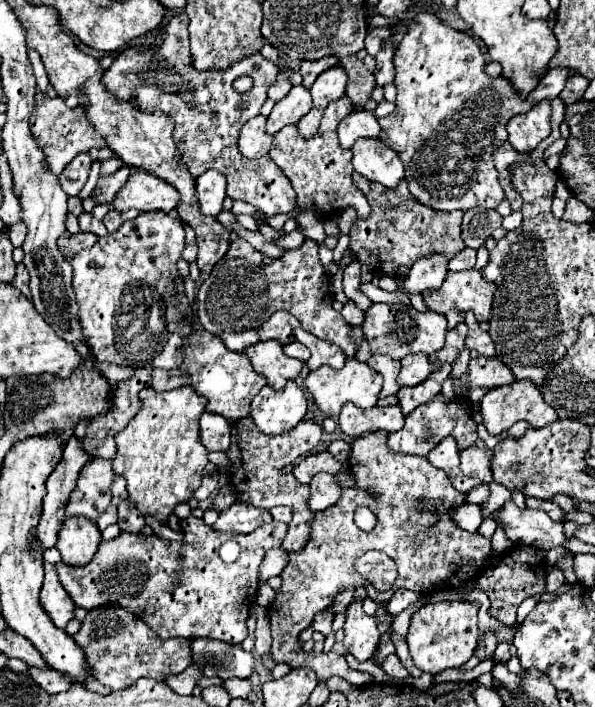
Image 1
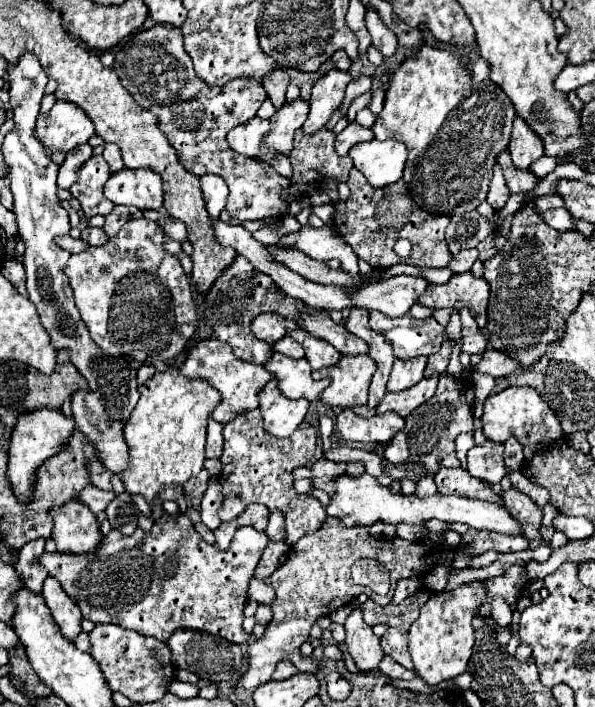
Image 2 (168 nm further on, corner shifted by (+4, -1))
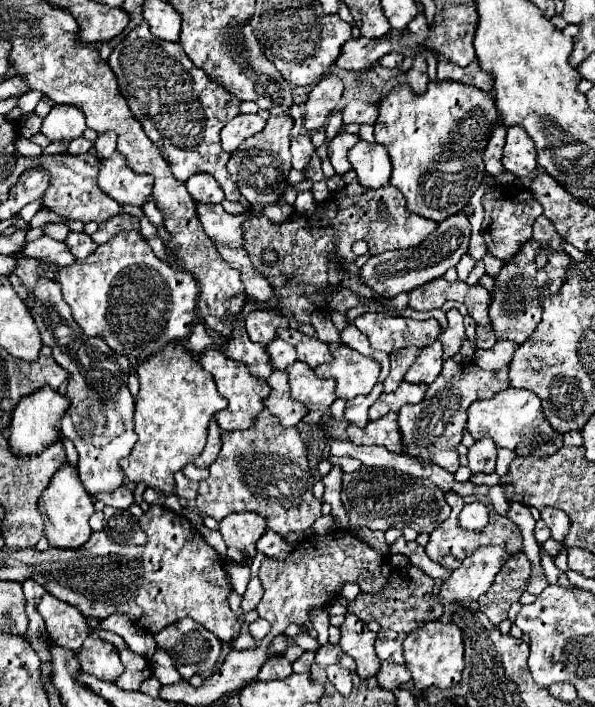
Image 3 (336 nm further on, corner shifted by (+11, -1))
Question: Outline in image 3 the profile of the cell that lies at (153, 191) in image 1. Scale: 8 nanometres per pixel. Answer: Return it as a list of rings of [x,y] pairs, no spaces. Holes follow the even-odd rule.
[[[115,151],[109,159],[101,161],[99,187],[119,205],[127,203],[141,207],[151,195],[153,177],[135,173],[131,167],[127,167],[125,157]]]

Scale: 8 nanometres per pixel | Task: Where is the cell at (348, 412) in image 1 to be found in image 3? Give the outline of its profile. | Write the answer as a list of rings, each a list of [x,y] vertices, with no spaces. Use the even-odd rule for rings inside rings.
[[[389,413],[377,421],[369,421],[365,429],[349,425],[347,435],[355,445],[381,445],[393,453],[405,453],[397,413]]]

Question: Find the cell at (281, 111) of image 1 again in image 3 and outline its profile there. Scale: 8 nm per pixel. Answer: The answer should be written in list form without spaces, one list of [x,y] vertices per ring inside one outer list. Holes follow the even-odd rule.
[[[289,115],[283,117],[269,117],[265,129],[253,137],[249,137],[241,149],[231,153],[231,159],[227,163],[227,171],[231,173],[231,179],[237,183],[241,195],[251,203],[263,203],[271,205],[275,203],[285,187],[287,187],[287,177],[291,171],[291,129],[293,129],[293,119]]]

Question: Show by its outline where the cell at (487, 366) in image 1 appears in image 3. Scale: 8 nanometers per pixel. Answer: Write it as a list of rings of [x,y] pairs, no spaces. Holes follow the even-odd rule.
[[[497,341],[491,349],[475,351],[475,363],[481,369],[501,369],[511,363],[513,357],[513,343],[511,341]]]

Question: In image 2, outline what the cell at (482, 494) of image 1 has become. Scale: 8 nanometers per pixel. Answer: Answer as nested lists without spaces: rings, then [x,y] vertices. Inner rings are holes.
[[[430,475],[430,477],[426,477],[426,479],[420,479],[420,481],[416,483],[414,495],[416,495],[418,499],[426,499],[426,497],[440,495],[440,493],[438,493],[438,487],[436,487],[436,483],[434,483],[434,477]]]

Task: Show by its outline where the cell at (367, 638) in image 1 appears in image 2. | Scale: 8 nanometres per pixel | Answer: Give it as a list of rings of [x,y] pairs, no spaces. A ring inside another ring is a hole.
[[[354,609],[346,623],[346,649],[352,655],[356,667],[360,671],[372,671],[378,667],[380,659],[384,657],[384,651],[380,647],[380,637],[372,633],[372,627],[368,627],[362,619],[362,611]]]

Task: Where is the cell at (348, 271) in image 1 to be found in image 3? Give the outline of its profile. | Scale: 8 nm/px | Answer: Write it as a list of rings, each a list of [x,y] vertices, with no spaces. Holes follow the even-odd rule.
[[[377,383],[375,389],[367,395],[367,397],[357,397],[357,399],[351,399],[347,401],[347,407],[345,407],[345,421],[347,423],[353,423],[357,427],[365,427],[369,423],[367,419],[367,411],[369,407],[379,399],[379,395],[383,393],[383,383]]]

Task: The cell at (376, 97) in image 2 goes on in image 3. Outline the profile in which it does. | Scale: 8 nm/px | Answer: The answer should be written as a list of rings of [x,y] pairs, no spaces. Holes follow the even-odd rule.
[[[351,101],[345,111],[343,111],[343,125],[363,125],[363,123],[369,123],[373,125],[379,117],[379,107],[375,103],[365,103],[365,101]]]

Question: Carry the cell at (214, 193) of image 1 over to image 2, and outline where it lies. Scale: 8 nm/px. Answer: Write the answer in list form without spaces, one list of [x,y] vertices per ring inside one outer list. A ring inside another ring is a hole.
[[[202,175],[200,181],[202,181],[204,201],[206,201],[206,211],[208,211],[210,219],[218,219],[226,205],[228,185],[224,183],[222,177],[216,177],[216,175]]]

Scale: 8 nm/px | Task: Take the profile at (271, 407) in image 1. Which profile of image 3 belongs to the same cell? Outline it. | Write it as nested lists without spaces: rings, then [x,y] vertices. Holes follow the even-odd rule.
[[[273,371],[267,383],[271,387],[271,395],[265,401],[265,407],[273,415],[277,415],[285,427],[295,427],[307,415],[307,407],[291,399],[289,377],[285,375],[285,371]]]

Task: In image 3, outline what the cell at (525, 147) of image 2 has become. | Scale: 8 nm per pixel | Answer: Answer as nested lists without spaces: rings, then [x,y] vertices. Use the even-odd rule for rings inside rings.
[[[521,127],[507,129],[507,143],[503,147],[503,165],[515,177],[527,177],[537,169],[535,143],[521,131]]]

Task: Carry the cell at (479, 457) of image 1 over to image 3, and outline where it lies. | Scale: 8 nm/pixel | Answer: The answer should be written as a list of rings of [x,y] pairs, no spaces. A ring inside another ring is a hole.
[[[483,437],[475,441],[473,447],[469,447],[469,469],[473,473],[493,473],[495,471],[495,459],[497,459],[497,445],[491,437]]]

